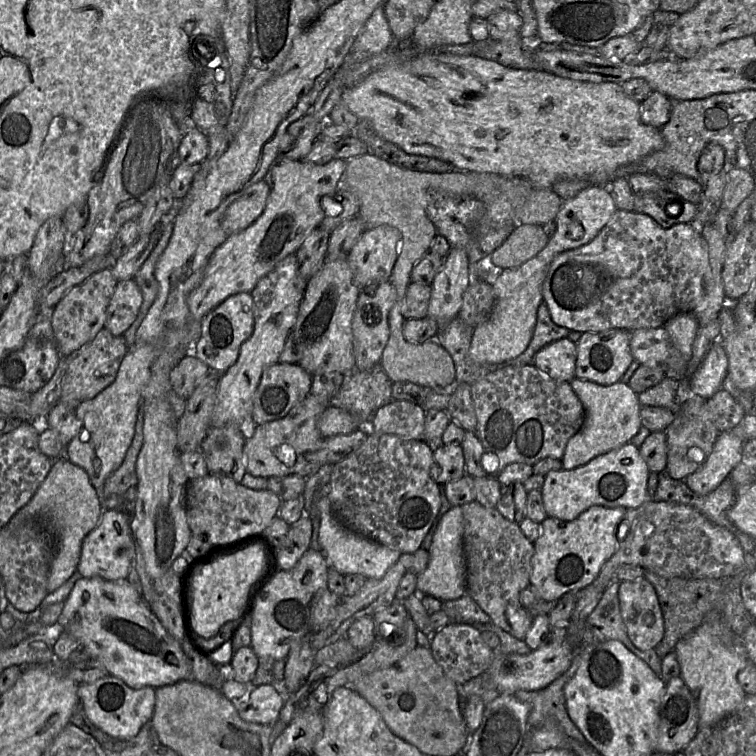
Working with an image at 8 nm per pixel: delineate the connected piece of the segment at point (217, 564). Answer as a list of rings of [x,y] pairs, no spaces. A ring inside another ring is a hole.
[[[252,543],[235,554],[197,567],[192,573],[188,587],[193,631],[201,637],[211,638],[223,624],[236,618],[245,604],[249,586],[260,575],[263,565],[263,548],[260,544]]]

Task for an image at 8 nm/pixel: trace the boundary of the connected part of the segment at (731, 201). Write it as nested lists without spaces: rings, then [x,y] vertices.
[[[727,169],[721,207],[733,213],[739,204],[755,190],[752,176],[744,169]]]

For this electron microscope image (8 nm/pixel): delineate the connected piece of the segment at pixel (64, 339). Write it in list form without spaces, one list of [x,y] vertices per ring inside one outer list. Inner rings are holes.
[[[111,268],[98,271],[84,282],[72,287],[53,308],[51,324],[58,350],[62,356],[69,356],[87,342],[93,340],[105,327],[106,311],[118,280]]]

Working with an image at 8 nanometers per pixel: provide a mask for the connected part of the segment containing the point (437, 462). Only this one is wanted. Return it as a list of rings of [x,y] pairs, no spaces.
[[[441,445],[433,451],[432,477],[439,485],[459,479],[466,474],[461,445]]]

